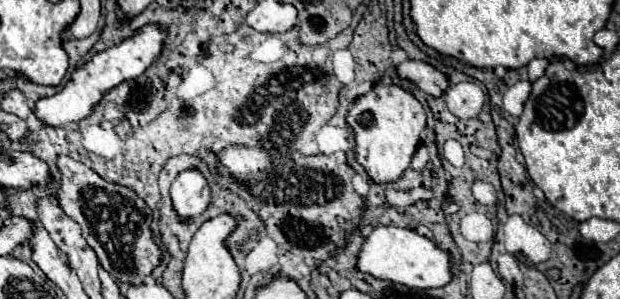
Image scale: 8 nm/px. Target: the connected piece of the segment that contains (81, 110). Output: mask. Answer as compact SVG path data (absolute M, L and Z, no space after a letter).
M147 24L143 26L139 32L133 34L133 38L115 44L109 50L103 50L99 54L95 54L91 60L79 64L67 84L55 92L53 96L41 98L39 102L35 102L33 106L33 114L47 126L67 126L67 124L79 124L81 120L85 120L87 116L91 116L93 108L101 102L101 98L115 86L119 86L121 82L127 80L135 80L137 76L141 76L147 66L159 56L161 48L163 48L163 40L165 40L165 32L157 26L157 24Z

